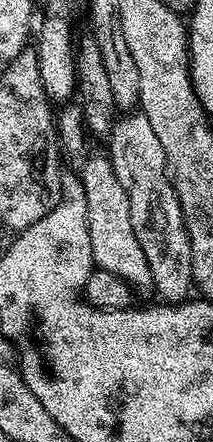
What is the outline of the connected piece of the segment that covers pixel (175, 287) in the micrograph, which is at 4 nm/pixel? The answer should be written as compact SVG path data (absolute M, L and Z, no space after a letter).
M140 113L122 114L113 125L107 146L115 177L119 177L119 185L123 185L127 192L127 205L131 205L131 229L135 229L135 238L143 253L147 253L147 265L151 265L153 291L161 294L166 304L186 302L195 287L191 241L187 237L179 197L165 172L163 145L159 145L159 137L155 137L151 121Z

